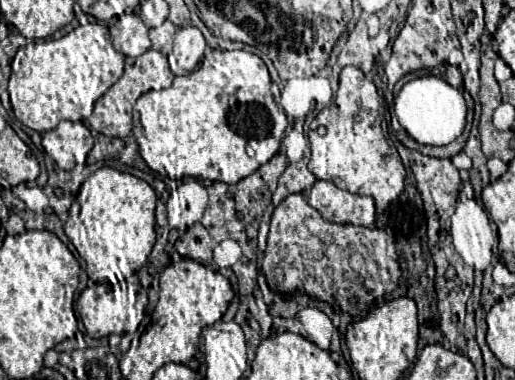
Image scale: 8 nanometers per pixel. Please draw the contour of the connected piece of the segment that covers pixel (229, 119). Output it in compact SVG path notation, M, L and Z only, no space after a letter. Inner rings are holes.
M207 49L201 65L195 71L175 77L173 85L167 89L143 93L135 103L135 113L139 115L141 128L133 128L132 134L137 139L141 157L153 171L169 179L197 177L223 181L229 185L241 181L267 163L279 151L281 137L287 127L287 117L271 95L267 65L249 51Z

